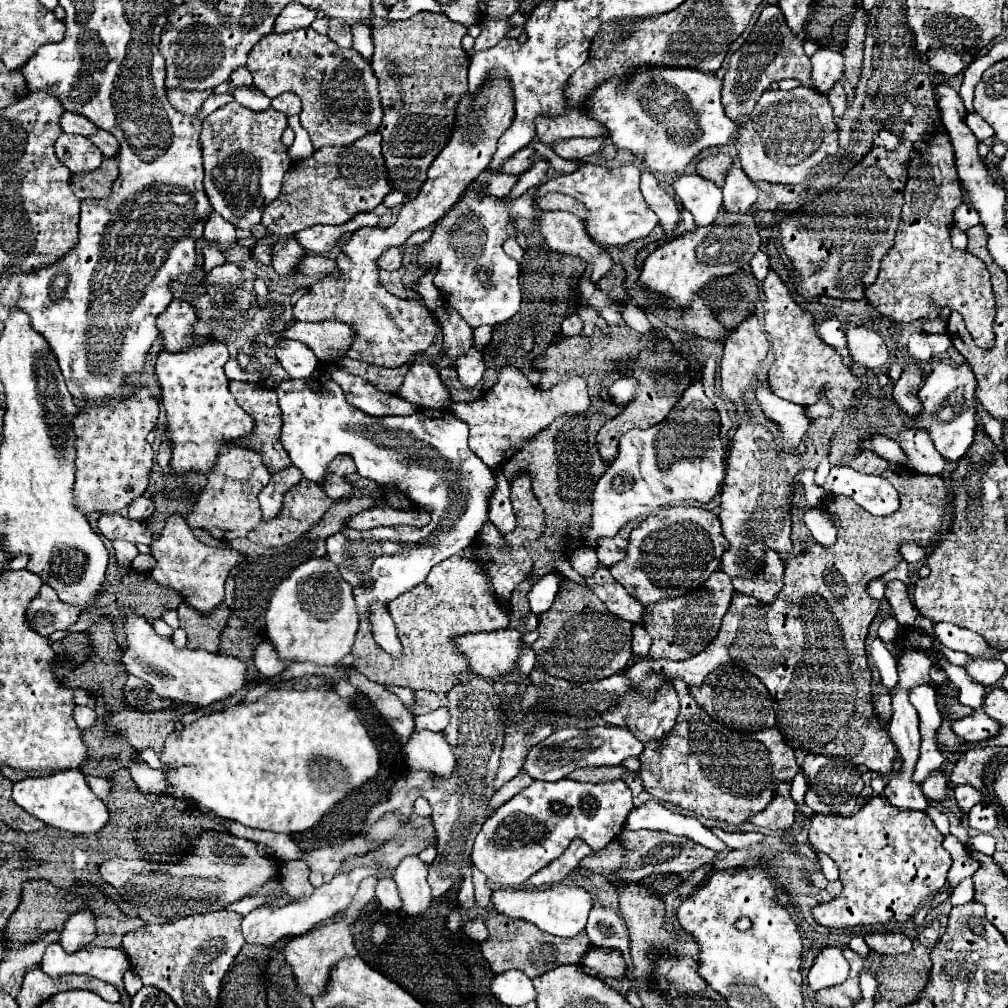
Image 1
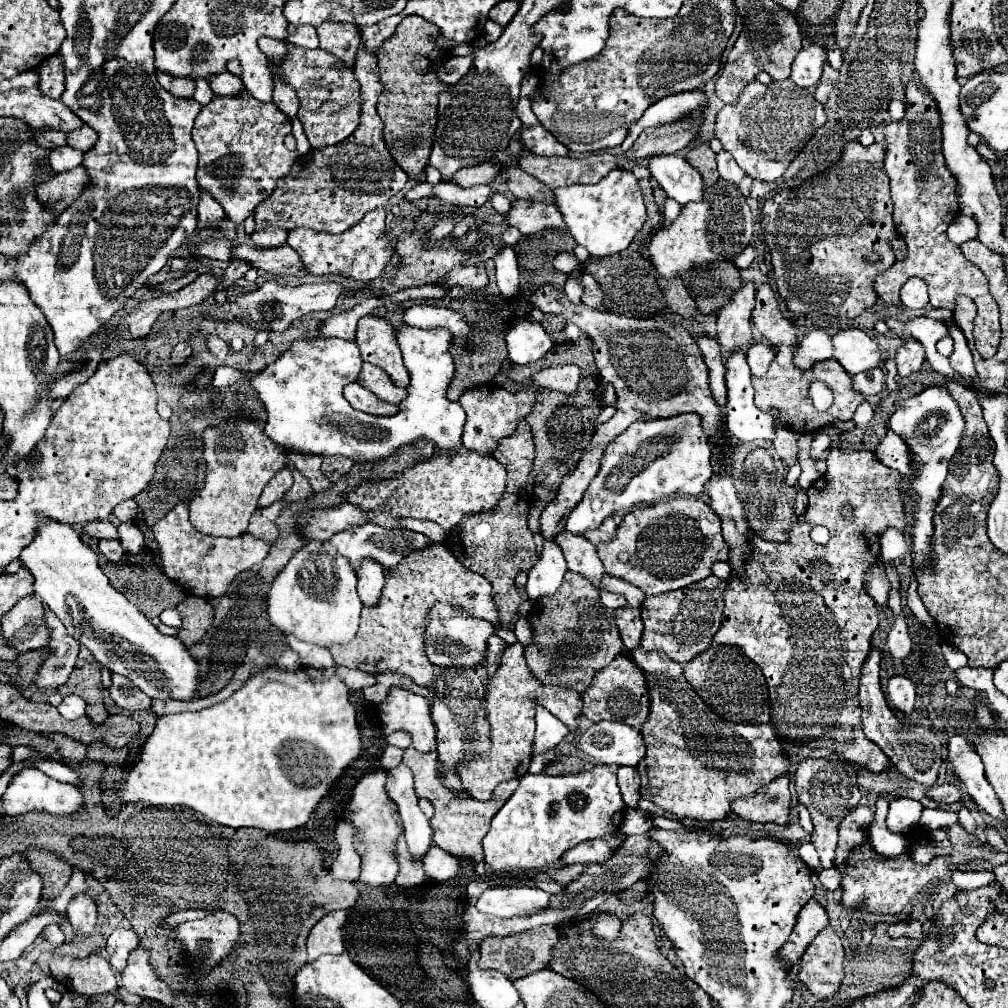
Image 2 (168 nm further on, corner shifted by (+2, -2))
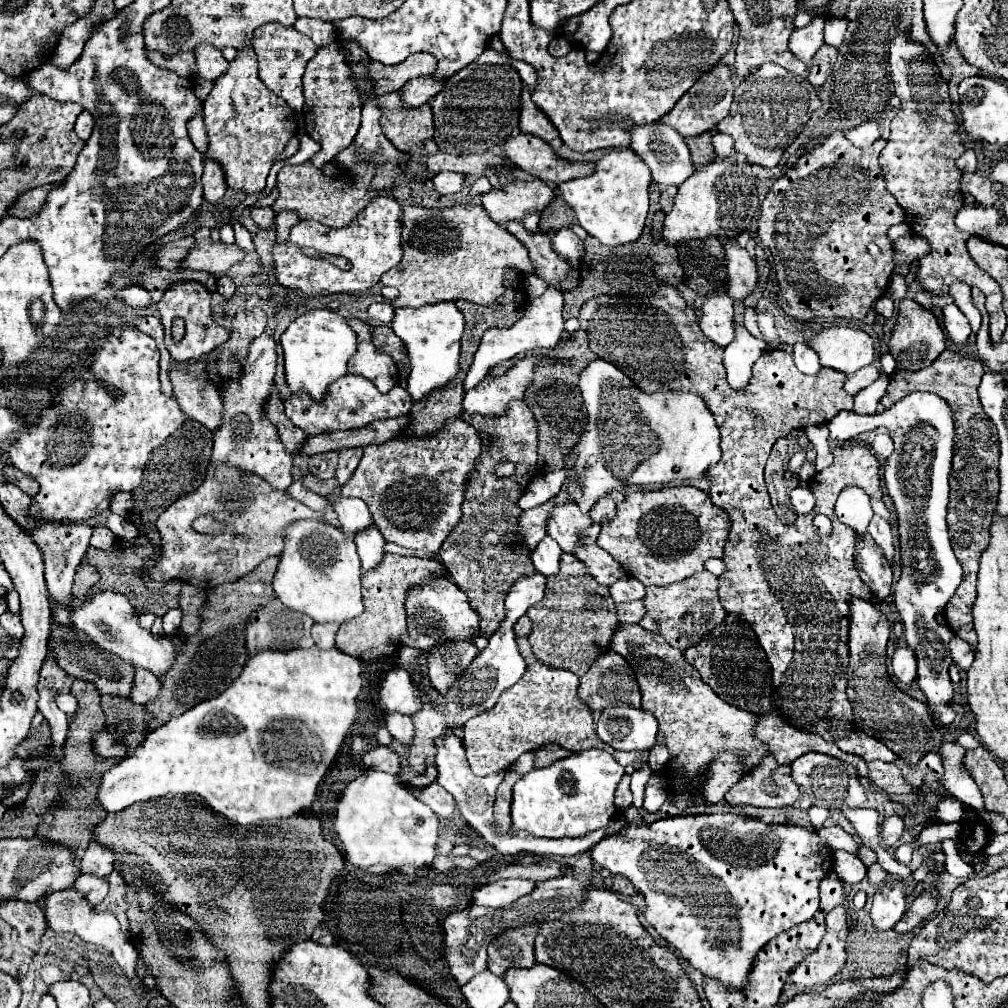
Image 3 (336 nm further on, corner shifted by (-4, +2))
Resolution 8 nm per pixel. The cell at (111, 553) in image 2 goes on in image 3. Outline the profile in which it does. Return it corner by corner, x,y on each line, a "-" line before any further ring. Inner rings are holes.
101,525
101,527
95,527
93,529
93,537
91,537
91,545
95,547
95,549
111,549
113,545
115,545
115,541
117,541
117,537
115,537
115,533
109,529
109,527
105,527
105,525

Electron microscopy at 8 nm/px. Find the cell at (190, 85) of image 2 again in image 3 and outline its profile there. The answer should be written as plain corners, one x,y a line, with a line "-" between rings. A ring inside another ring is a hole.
149,51
149,59
153,65
159,65
161,69
171,69
171,71
179,73
181,77
195,77
197,75
195,55
191,51
169,55
169,57
165,57
163,53
157,53
157,51

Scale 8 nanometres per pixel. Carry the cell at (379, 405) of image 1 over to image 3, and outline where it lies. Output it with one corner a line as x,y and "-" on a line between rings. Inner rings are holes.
349,373
329,387
323,403
313,403
305,393
301,393
299,397
291,395
285,401
285,413
307,435
319,435
319,433
339,431
339,429
343,429
343,431
345,429
359,429
359,427
365,427
367,423
371,423
375,419
401,417
401,415
407,415
411,411
411,405
413,405
413,399
407,393
407,389
403,389
401,385
395,385
389,393
383,395
365,377

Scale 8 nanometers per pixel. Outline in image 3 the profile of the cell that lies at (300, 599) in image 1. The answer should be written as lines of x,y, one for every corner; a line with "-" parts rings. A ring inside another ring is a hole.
297,521
285,531
285,549
281,553
281,561
277,573
273,577
275,597
291,611
299,611
309,615
315,623
337,623
343,625
359,613
363,613
363,597
361,597
361,563
353,543
353,537
343,535
337,527
329,523
315,521

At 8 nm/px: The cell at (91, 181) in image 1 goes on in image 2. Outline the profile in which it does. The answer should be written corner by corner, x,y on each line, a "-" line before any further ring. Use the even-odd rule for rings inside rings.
85,167
71,169
69,173
57,173
51,181
37,187
37,195
41,195
39,203
51,205
53,213
63,213
83,191
89,177
85,173

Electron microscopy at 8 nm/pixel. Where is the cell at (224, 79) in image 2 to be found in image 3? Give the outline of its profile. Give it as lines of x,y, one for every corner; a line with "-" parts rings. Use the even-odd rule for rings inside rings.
199,45
195,49
197,57
197,69
199,75
207,81
215,81
215,77
221,77
229,69
229,61
223,57
223,53
211,45

